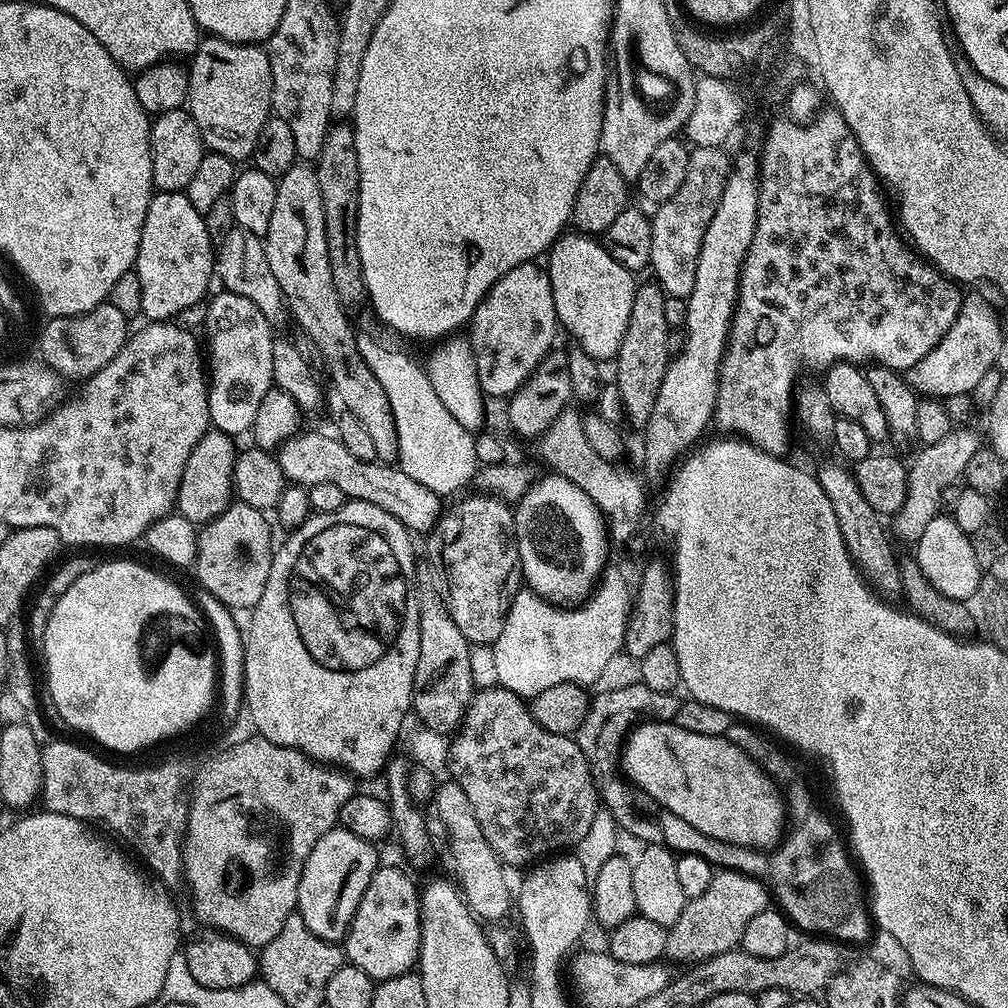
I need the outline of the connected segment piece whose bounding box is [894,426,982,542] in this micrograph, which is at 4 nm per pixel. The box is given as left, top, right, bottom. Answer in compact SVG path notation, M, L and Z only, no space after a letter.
M956 426L946 438L941 438L933 444L925 444L920 453L913 458L912 464L907 465L908 485L906 498L899 512L894 517L896 523L896 536L900 540L915 542L919 540L922 530L938 515L938 494L947 484L956 484L964 475L966 462L974 458L974 454L982 446L982 436L971 432L971 427Z

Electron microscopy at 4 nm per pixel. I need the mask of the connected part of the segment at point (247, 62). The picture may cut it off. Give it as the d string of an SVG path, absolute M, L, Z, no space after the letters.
M201 39L200 45L190 57L188 74L188 102L186 110L194 118L204 139L207 151L217 152L233 162L251 161L258 146L258 134L266 126L272 112L272 75L268 53L260 44L235 44L229 40Z

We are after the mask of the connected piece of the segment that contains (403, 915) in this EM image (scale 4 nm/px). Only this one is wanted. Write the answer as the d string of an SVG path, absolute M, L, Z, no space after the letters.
M377 867L370 878L370 886L366 886L366 894L362 894L362 902L348 927L348 934L342 941L347 963L358 966L358 970L366 970L374 982L389 980L413 971L420 958L420 894L415 884L400 868Z

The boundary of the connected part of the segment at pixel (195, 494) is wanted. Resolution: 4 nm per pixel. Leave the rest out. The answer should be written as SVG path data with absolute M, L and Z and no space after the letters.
M209 430L198 446L186 458L186 470L182 470L182 482L176 495L175 511L185 516L191 524L203 526L222 514L233 503L232 475L238 455L237 441L224 432Z

